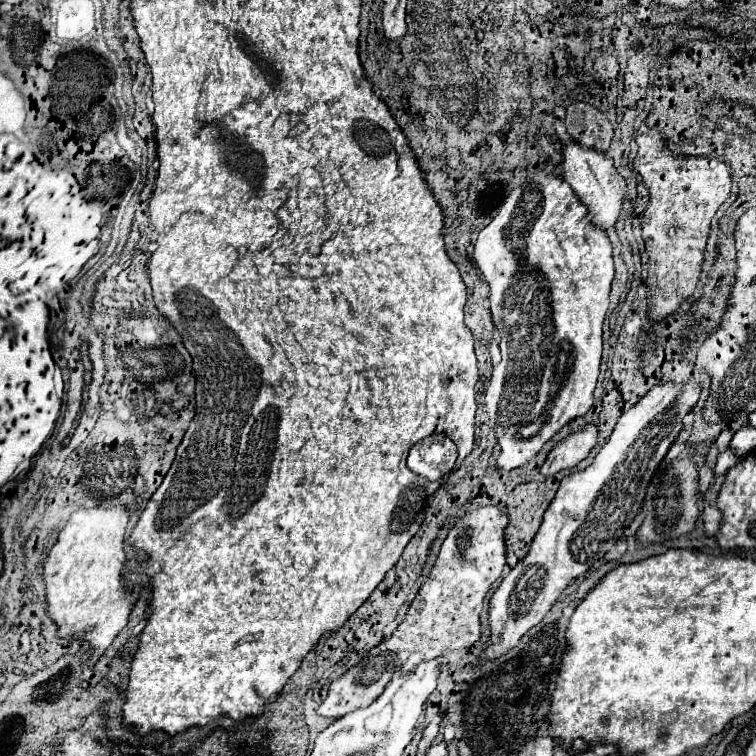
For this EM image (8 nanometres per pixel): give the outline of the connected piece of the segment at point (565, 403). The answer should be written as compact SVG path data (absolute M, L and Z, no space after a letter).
M539 169L525 185L509 193L497 217L479 233L475 263L489 283L489 305L503 355L485 389L485 407L501 445L497 465L509 471L533 459L565 423L585 415L593 403L601 363L603 319L615 273L613 255L607 233L591 225L589 211L575 197L573 189L561 177Z

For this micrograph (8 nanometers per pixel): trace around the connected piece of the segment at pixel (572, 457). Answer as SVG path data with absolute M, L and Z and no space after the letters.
M587 423L579 427L575 433L569 433L549 451L541 467L541 473L555 475L563 469L575 467L579 461L583 461L589 455L595 443L597 443L597 423Z

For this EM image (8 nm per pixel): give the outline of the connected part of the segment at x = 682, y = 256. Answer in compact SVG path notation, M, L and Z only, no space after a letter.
M655 129L637 133L635 141L639 145L635 169L651 193L651 201L641 215L641 225L649 255L647 319L657 323L671 315L683 299L693 295L701 273L709 223L729 197L731 175L727 165L717 159L679 157L671 153Z

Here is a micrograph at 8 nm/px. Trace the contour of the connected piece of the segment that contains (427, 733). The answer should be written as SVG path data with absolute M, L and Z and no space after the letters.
M436 716L427 727L425 727L425 731L423 731L423 737L421 737L421 741L419 741L419 745L417 745L417 755L423 755L423 753L427 753L427 749L435 743L435 739L437 739L437 735L439 735L440 722L442 718Z

